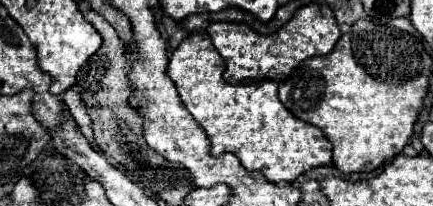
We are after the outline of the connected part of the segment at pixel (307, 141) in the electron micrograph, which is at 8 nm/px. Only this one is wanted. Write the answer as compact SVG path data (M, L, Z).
M191 33L173 51L167 75L175 83L185 109L205 129L215 157L233 153L245 169L263 173L271 183L293 183L313 167L331 163L331 143L311 123L293 117L277 97L277 83L229 85L223 81L223 59L207 33Z

